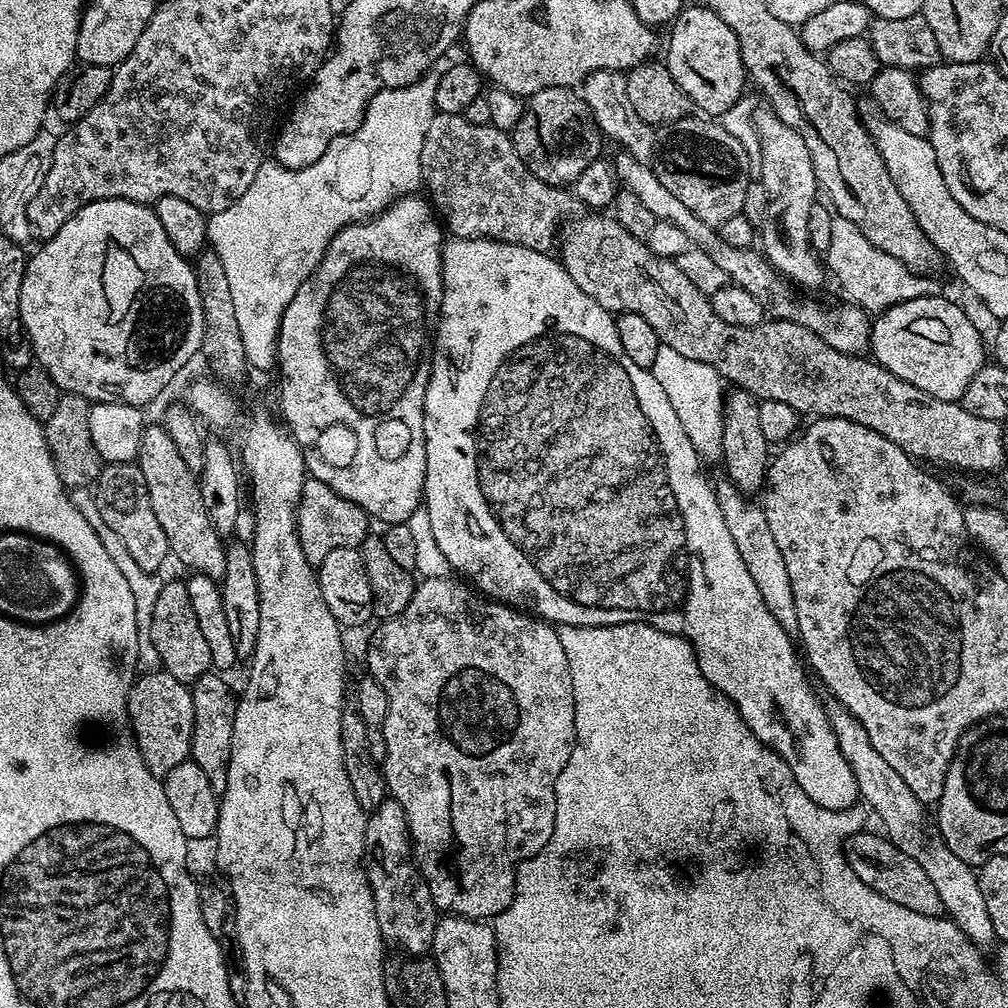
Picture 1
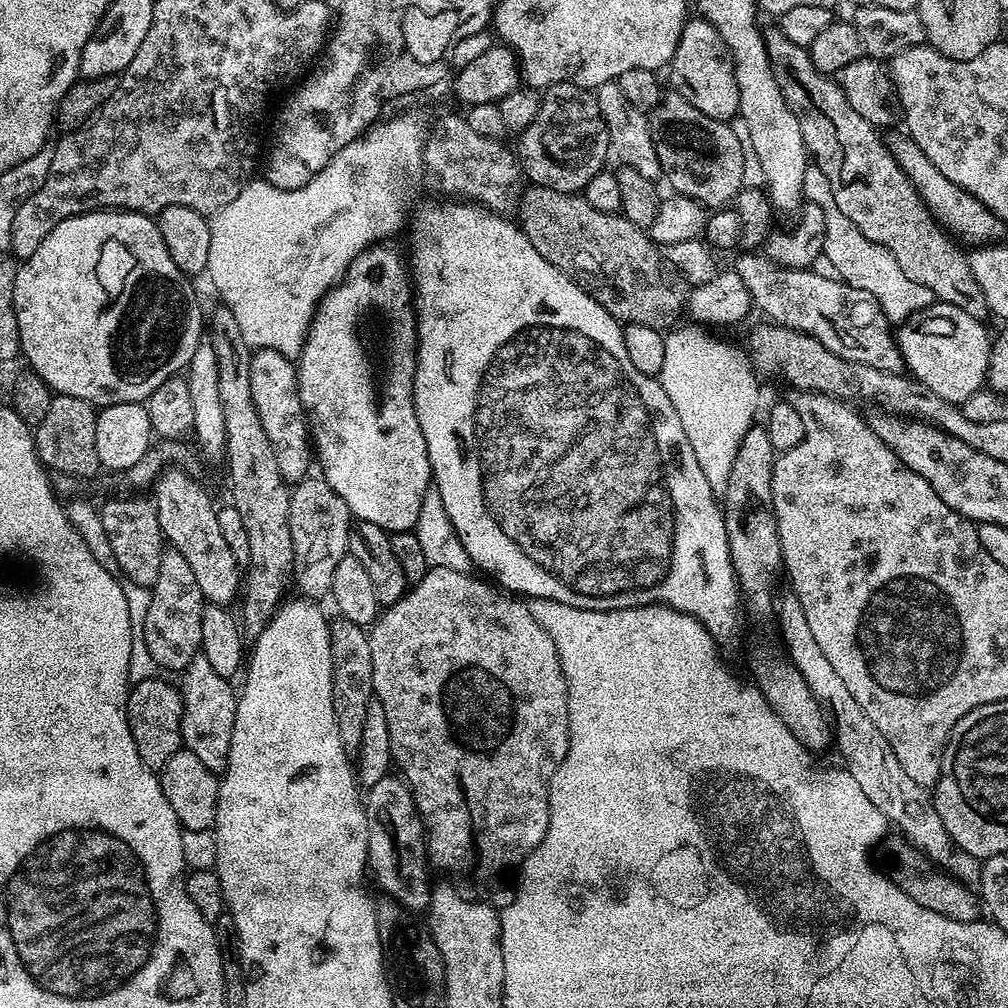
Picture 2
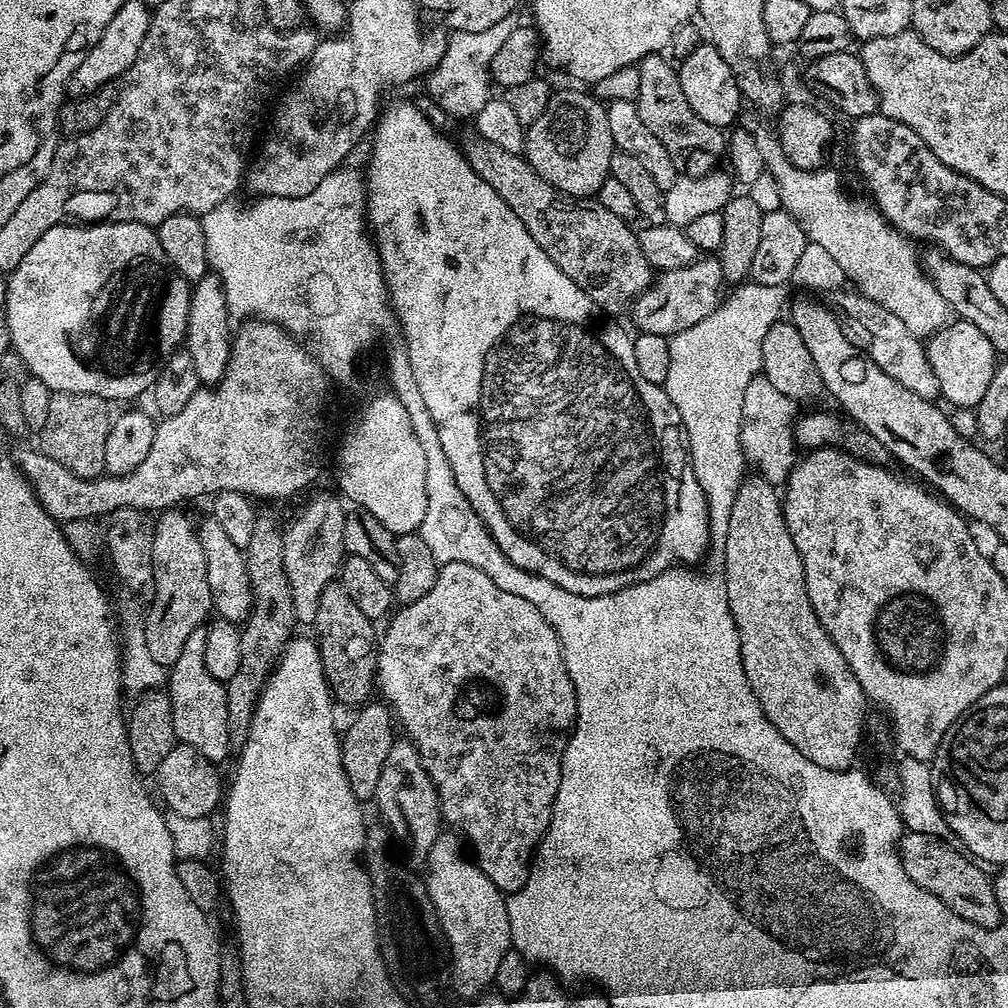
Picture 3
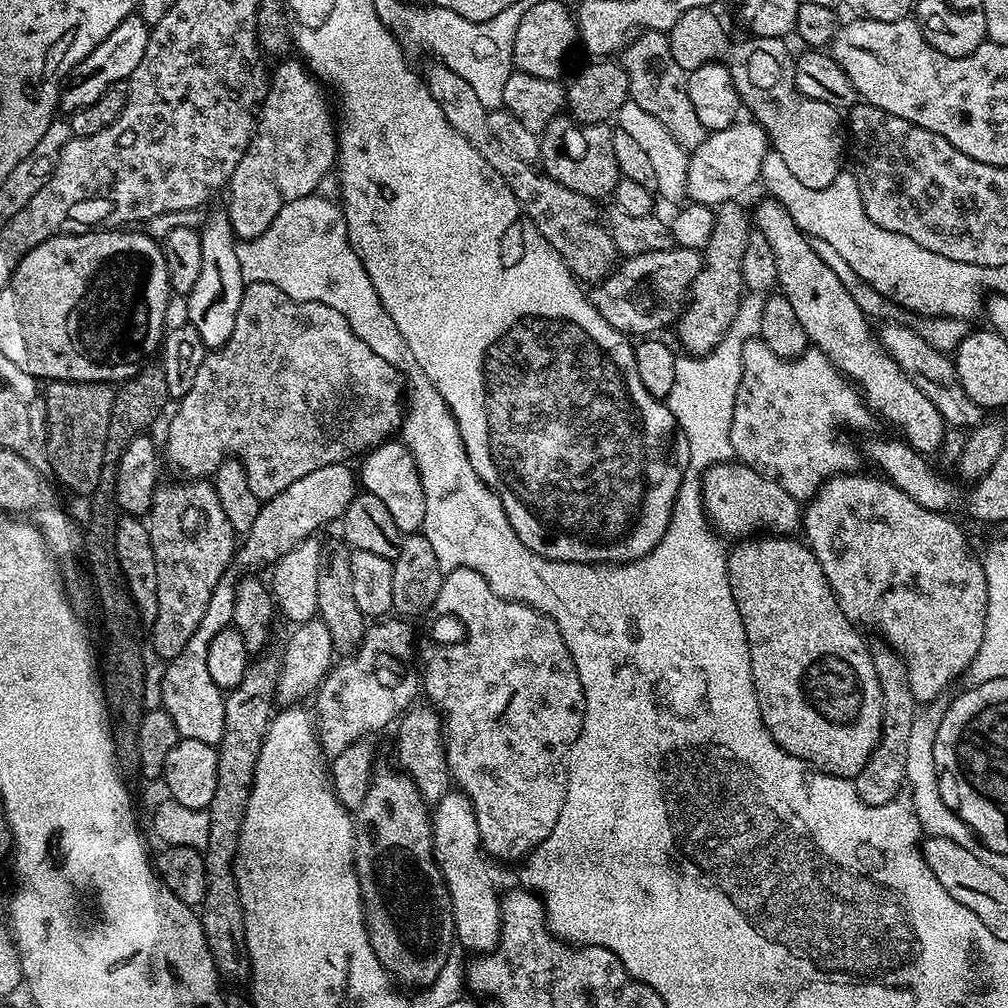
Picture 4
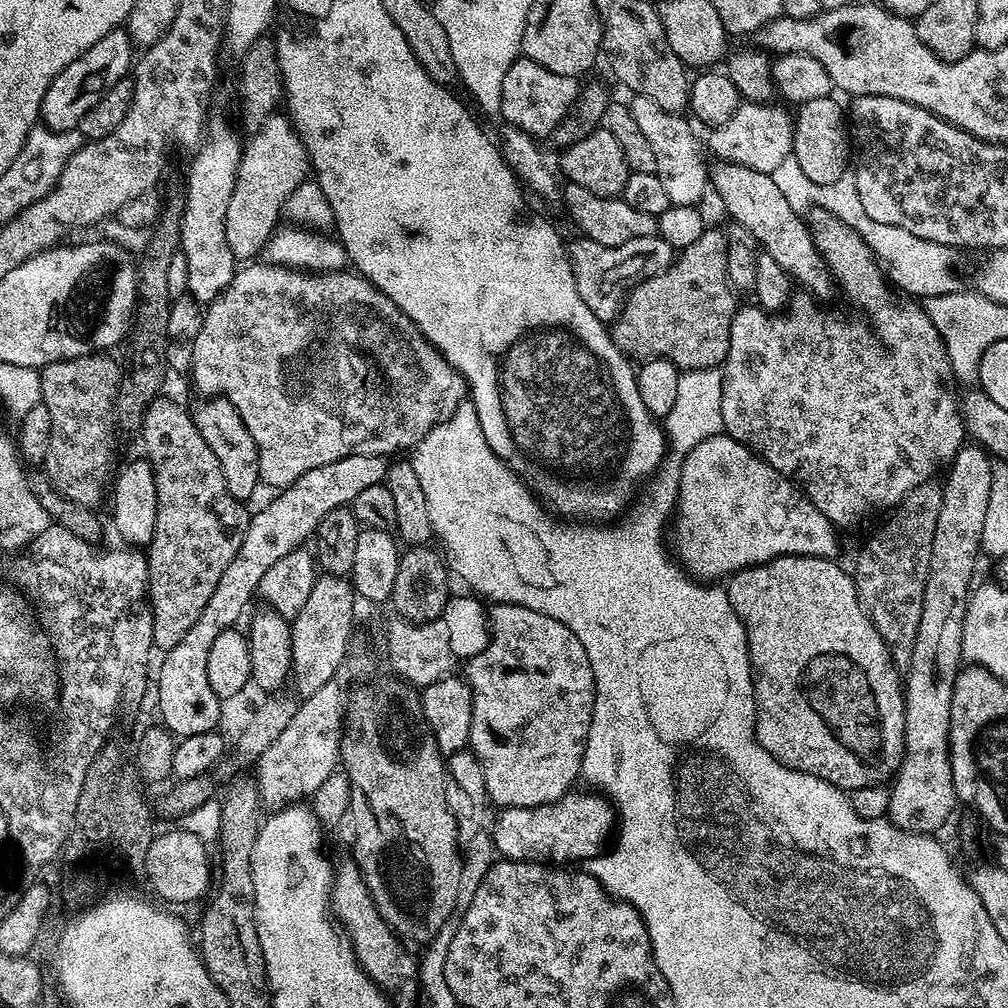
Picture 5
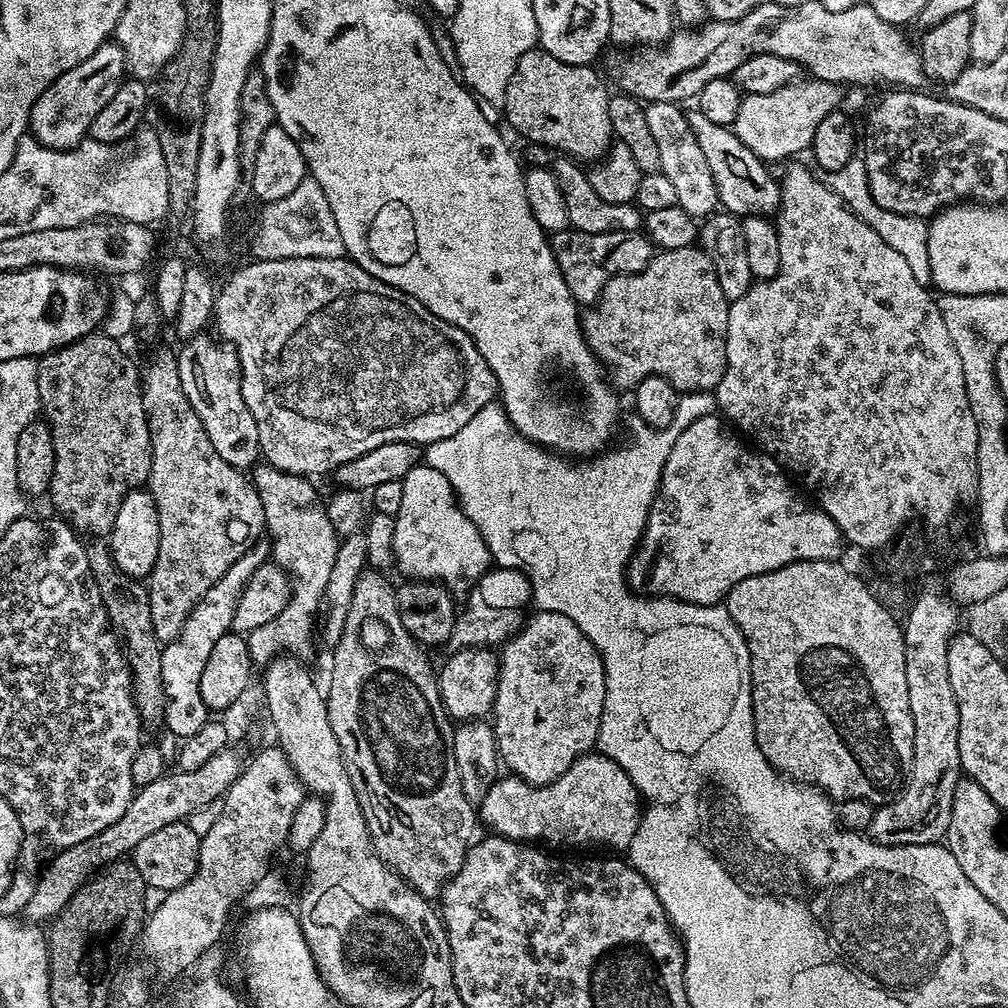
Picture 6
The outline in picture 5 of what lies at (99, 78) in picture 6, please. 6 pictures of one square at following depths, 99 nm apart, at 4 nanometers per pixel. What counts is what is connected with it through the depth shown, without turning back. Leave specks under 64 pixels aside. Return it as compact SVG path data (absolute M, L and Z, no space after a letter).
M118 27L98 42L94 42L94 46L86 50L86 54L70 62L70 66L66 66L66 70L62 70L62 74L58 74L54 82L50 82L42 98L40 120L43 127L52 128L56 132L71 132L79 129L82 114L86 114L86 110L90 110L90 106L94 106L94 102L98 102L98 98L102 98L102 94L106 94L106 90L114 86L114 82L125 79L129 75L134 64L132 51L134 51L132 39L128 37L123 27Z

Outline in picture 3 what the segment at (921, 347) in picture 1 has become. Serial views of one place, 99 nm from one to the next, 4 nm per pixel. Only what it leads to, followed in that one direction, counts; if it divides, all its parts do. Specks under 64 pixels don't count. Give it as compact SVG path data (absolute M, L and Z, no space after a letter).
M957 319L927 341L926 355L936 375L938 392L940 388L941 394L949 400L950 405L975 409L976 404L982 402L982 394L986 394L990 380L994 378L998 353L990 338L986 338L986 334L978 330L978 326Z

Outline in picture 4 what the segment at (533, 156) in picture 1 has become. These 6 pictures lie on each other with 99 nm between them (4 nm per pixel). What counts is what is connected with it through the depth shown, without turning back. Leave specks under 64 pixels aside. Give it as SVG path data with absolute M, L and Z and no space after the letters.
M564 114L557 115L544 127L540 136L539 163L552 180L597 202L603 201L603 196L611 197L622 178L614 159L612 128L607 123L578 124Z

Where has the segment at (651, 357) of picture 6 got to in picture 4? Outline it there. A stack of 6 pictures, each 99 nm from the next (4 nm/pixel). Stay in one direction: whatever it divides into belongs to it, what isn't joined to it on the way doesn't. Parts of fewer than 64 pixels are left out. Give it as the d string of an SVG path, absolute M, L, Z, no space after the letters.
M728 200L715 209L714 234L706 249L706 263L692 280L690 295L684 312L679 313L680 344L689 356L705 356L727 334L729 326L740 309L740 301L745 295L742 278L742 254L746 254L746 242L750 231L750 212L736 200Z

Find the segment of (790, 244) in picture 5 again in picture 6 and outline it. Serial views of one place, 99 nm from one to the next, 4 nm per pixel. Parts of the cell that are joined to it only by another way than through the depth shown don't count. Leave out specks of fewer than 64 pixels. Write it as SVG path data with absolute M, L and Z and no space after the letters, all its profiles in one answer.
M699 110L687 113L690 130L694 130L694 138L698 138L698 146L702 146L702 155L710 166L710 174L714 174L714 186L720 195L720 204L729 212L737 214L772 214L780 206L779 183L768 173L769 165L760 160L739 140L729 126L718 126L718 122L710 122L706 114Z

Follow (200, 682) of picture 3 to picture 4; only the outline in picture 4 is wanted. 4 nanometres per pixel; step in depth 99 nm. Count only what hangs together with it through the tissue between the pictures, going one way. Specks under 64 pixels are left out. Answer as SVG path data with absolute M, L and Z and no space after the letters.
M232 570L225 572L218 586L214 586L214 594L210 594L210 602L206 602L206 614L202 614L198 630L190 634L190 642L186 642L182 654L167 661L164 681L160 687L160 703L164 711L170 714L170 718L174 718L178 734L182 738L198 738L198 742L214 745L219 745L226 722L225 693L216 685L214 678L210 678L210 669L206 666L206 650L214 639L214 634L232 624L238 583L238 576L235 576L234 572Z

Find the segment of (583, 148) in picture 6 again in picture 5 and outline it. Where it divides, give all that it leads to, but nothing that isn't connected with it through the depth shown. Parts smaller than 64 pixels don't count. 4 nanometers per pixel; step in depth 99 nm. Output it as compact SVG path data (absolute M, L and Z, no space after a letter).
M517 58L510 70L506 70L506 78L502 78L502 106L499 115L504 116L505 125L522 130L534 138L548 138L575 109L580 90L577 77L554 74L552 70L538 66L538 62Z

